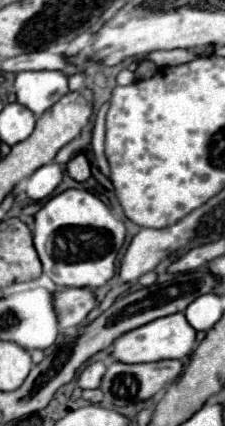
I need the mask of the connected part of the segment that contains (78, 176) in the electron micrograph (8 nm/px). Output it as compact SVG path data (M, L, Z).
M85 153L77 155L75 159L71 159L71 161L67 163L67 171L69 171L69 175L71 175L75 181L79 181L79 183L87 181L87 179L91 177L91 161L89 161L89 157L87 157Z

